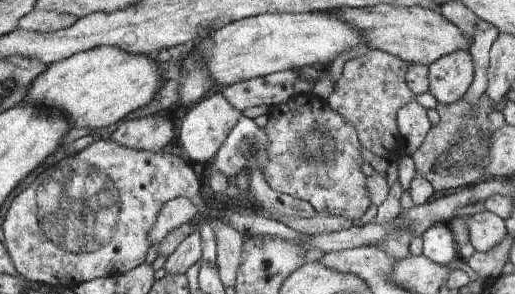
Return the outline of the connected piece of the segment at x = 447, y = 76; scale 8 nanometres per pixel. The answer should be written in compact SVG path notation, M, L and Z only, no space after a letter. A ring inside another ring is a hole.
M457 50L428 65L429 90L441 104L453 104L464 98L476 78L476 66L469 50Z

